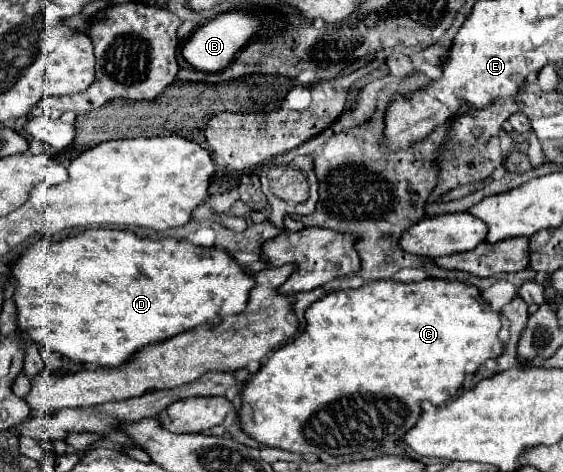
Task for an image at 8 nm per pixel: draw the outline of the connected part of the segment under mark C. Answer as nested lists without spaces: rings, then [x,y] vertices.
[[[427,278],[427,280],[411,282],[411,284],[397,284],[397,282],[389,282],[389,280],[379,280],[379,282],[371,282],[371,284],[365,284],[355,290],[349,288],[349,290],[331,292],[307,308],[305,322],[307,324],[305,324],[303,332],[297,334],[297,338],[293,342],[275,350],[267,358],[267,364],[263,364],[257,370],[257,374],[245,384],[245,388],[241,390],[241,406],[239,406],[241,430],[247,436],[251,436],[253,440],[257,440],[263,446],[271,446],[271,448],[279,448],[279,450],[287,450],[287,452],[297,452],[297,454],[345,456],[345,454],[373,450],[379,444],[399,440],[421,416],[419,402],[429,400],[431,404],[439,406],[445,400],[453,398],[459,392],[459,388],[465,380],[465,374],[477,372],[477,368],[485,360],[497,358],[503,350],[503,344],[497,338],[497,334],[501,330],[501,314],[497,314],[489,308],[489,304],[483,300],[481,292],[475,286],[465,286],[459,280],[445,282],[445,280],[437,280],[437,278]]]

